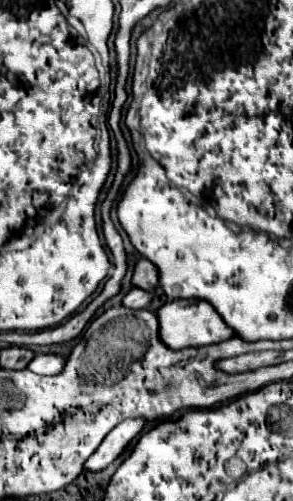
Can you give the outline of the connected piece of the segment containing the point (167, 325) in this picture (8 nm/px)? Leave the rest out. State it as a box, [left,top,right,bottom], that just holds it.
[158,300,234,350]

